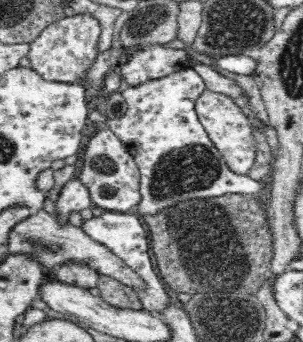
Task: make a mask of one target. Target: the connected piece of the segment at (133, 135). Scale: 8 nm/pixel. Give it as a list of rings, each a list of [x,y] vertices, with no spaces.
[[[189,68],[160,78],[128,87],[122,93],[127,105],[125,114],[122,117],[104,121],[105,126],[124,142],[128,154],[135,160],[140,173],[140,181],[138,181],[140,201],[136,203],[133,212],[143,217],[156,215],[164,209],[185,201],[215,198],[226,194],[244,194],[244,196],[259,199],[265,199],[267,195],[271,195],[270,192],[264,191],[264,182],[253,180],[246,174],[234,174],[200,124],[196,116],[195,102],[207,88],[198,73]]]

